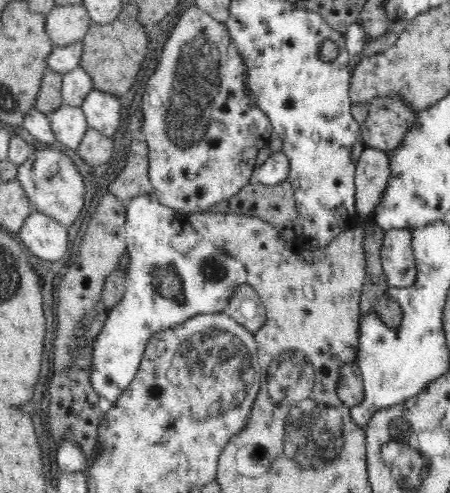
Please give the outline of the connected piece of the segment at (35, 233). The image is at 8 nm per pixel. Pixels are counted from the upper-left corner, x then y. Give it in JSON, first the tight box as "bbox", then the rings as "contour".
{"bbox":[16,211,68,261],"contour":[[[32,211],[16,234],[36,257],[58,261],[68,249],[68,228],[52,216]]]}

